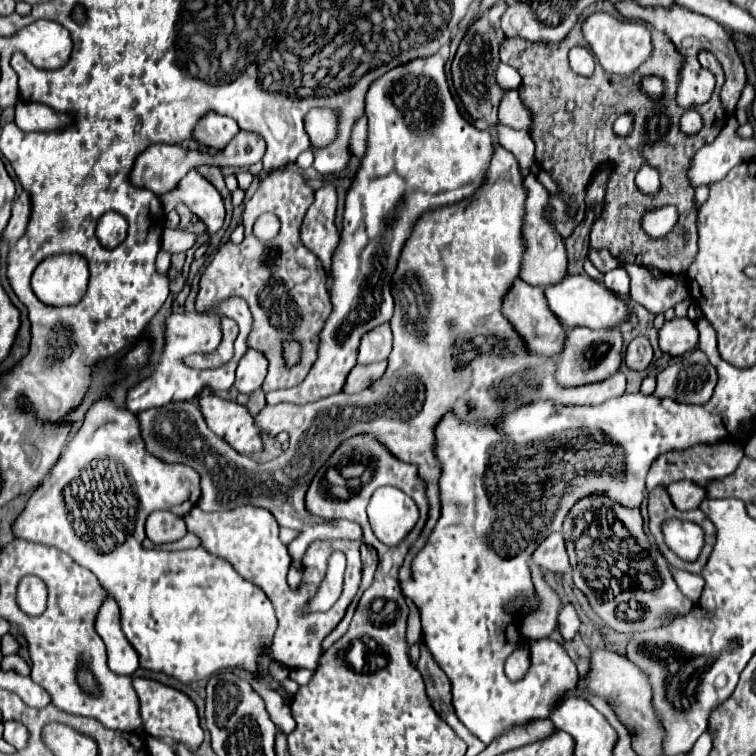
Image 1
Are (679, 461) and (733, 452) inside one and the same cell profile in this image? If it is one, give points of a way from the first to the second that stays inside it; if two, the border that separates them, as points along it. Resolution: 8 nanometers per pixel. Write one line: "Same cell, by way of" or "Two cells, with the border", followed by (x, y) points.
Same cell, by way of (706, 459)

